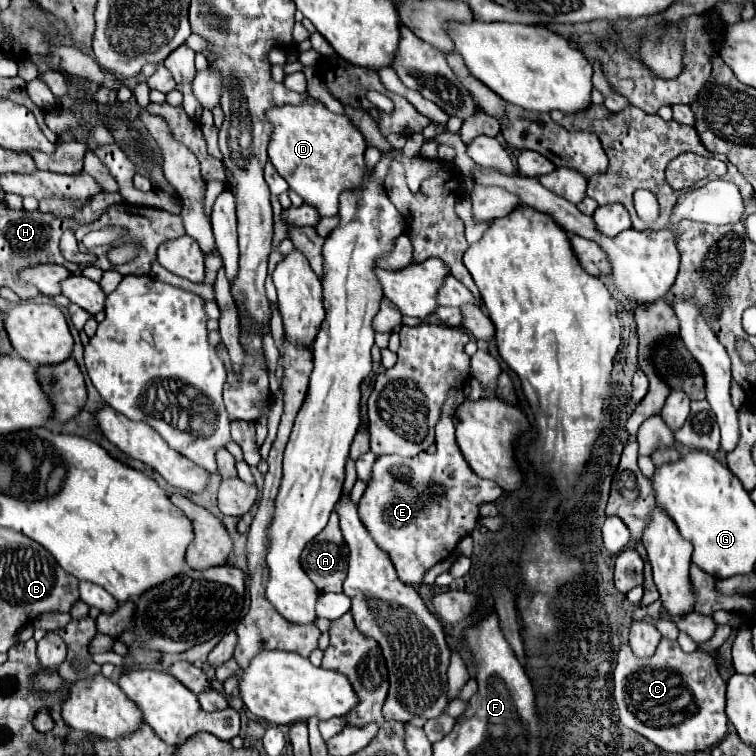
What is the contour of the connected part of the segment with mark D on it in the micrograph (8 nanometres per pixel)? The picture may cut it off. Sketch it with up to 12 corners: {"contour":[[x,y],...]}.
{"contour":[[306,98],[270,108],[268,158],[290,188],[338,214],[360,188],[364,136]]}

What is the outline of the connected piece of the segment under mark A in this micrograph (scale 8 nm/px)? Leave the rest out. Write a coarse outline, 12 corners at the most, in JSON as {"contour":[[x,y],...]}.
{"contour":[[338,514],[306,544],[302,568],[320,592],[342,592]]}

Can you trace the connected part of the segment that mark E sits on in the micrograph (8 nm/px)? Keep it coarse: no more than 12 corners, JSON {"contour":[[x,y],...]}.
{"contour":[[458,448],[378,456],[358,504],[404,584],[420,584],[502,494]]}

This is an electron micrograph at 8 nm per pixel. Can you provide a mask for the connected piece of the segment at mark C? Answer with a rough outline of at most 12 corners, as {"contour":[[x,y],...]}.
{"contour":[[620,646],[614,698],[670,754],[728,734],[726,682],[702,650]]}

